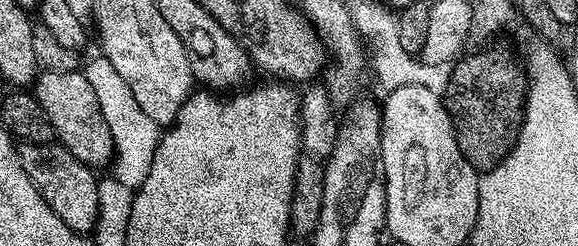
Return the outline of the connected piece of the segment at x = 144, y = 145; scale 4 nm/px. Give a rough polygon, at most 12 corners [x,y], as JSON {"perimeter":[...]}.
{"perimeter":[[101,53],[85,60],[114,142],[112,177],[144,185],[160,128]]}

